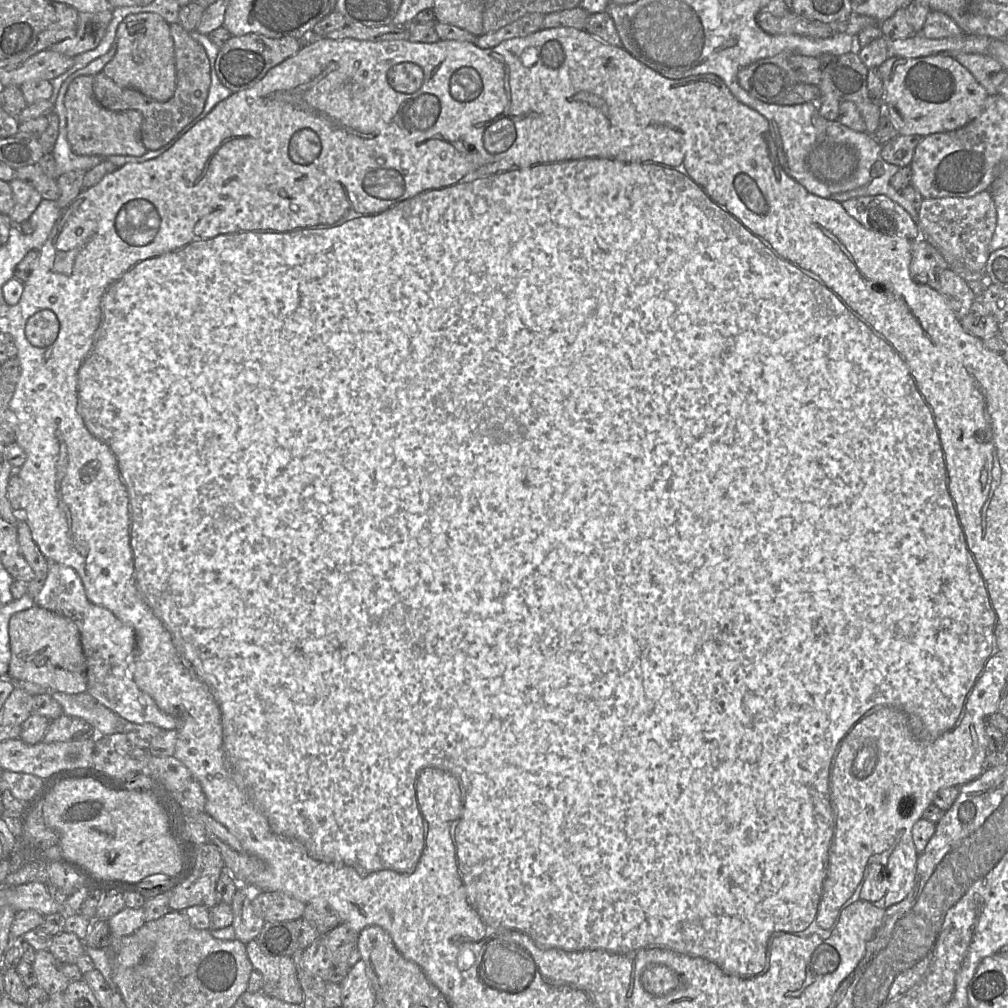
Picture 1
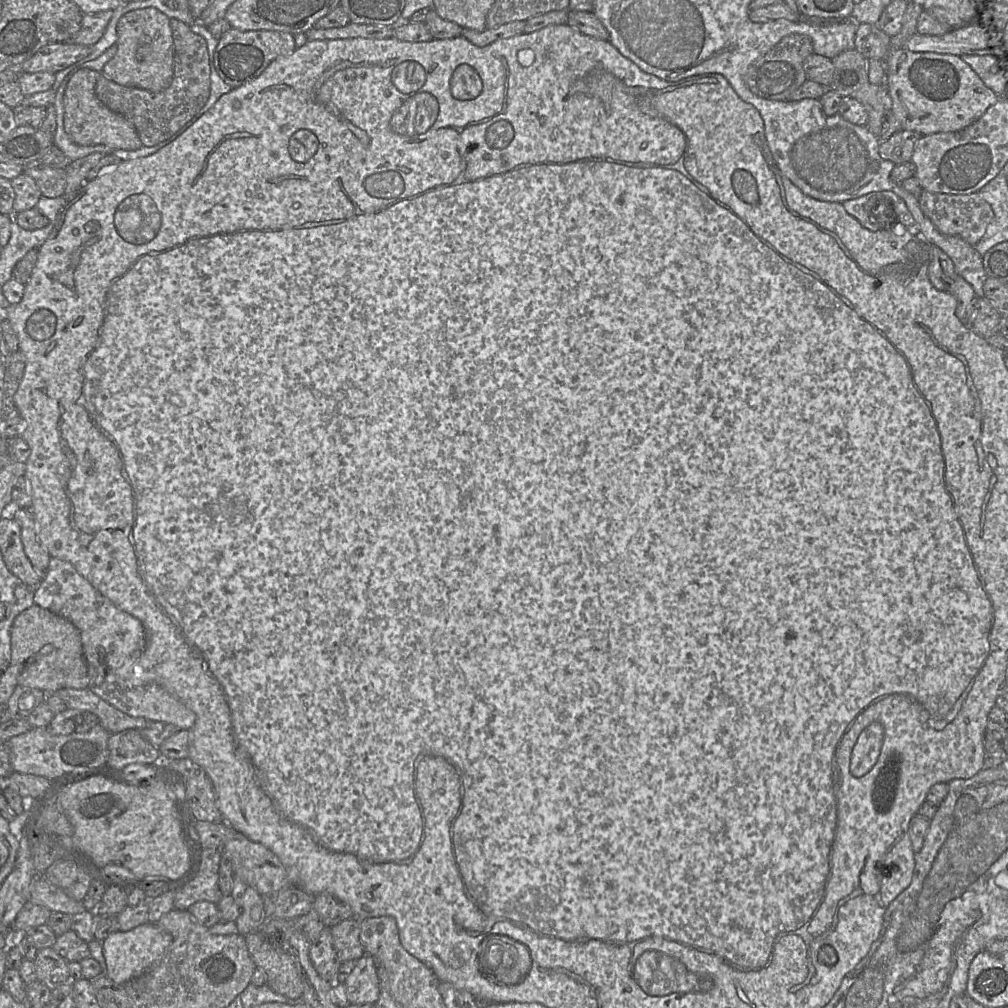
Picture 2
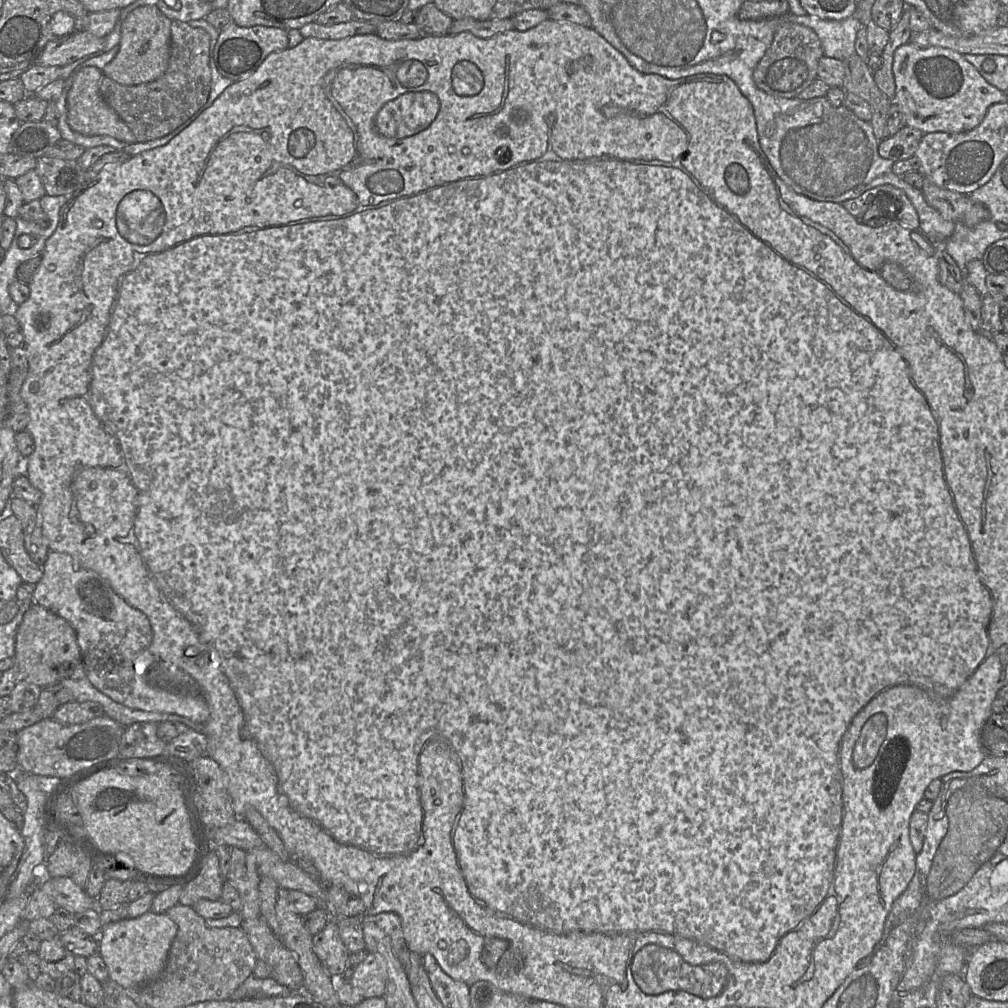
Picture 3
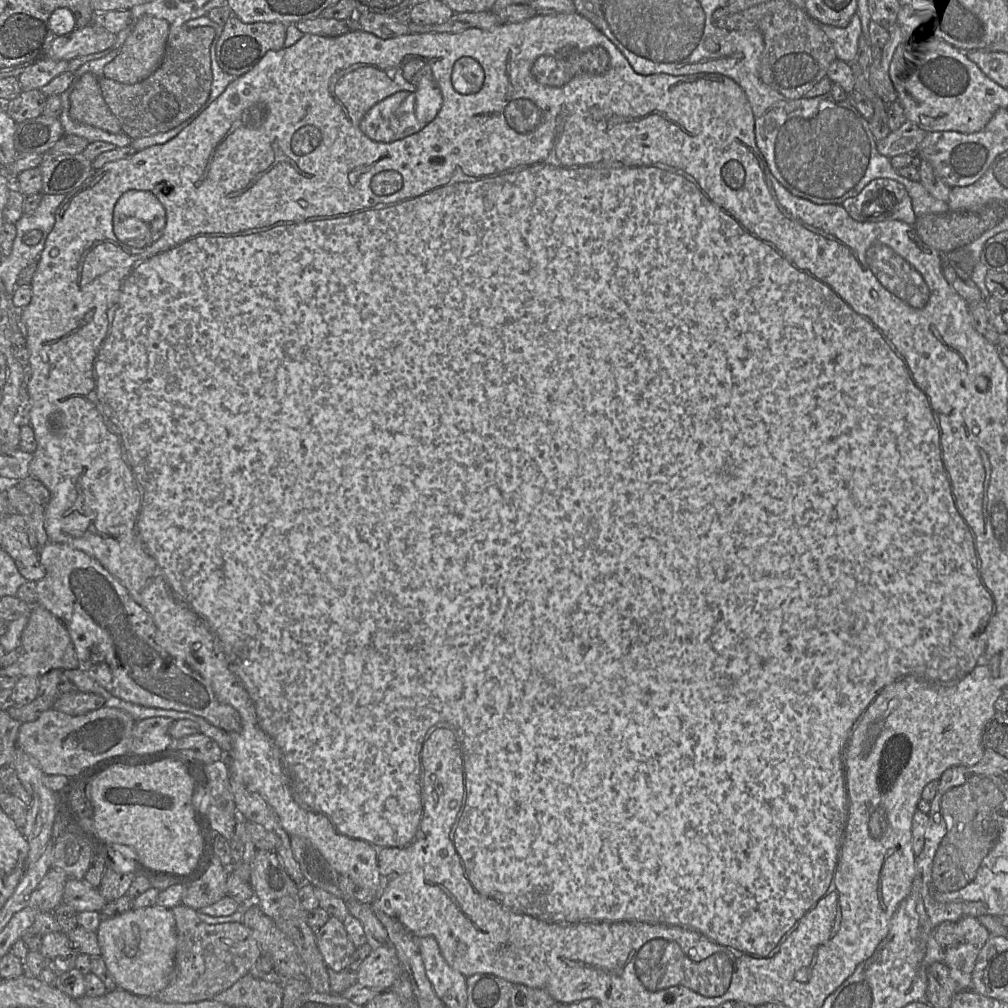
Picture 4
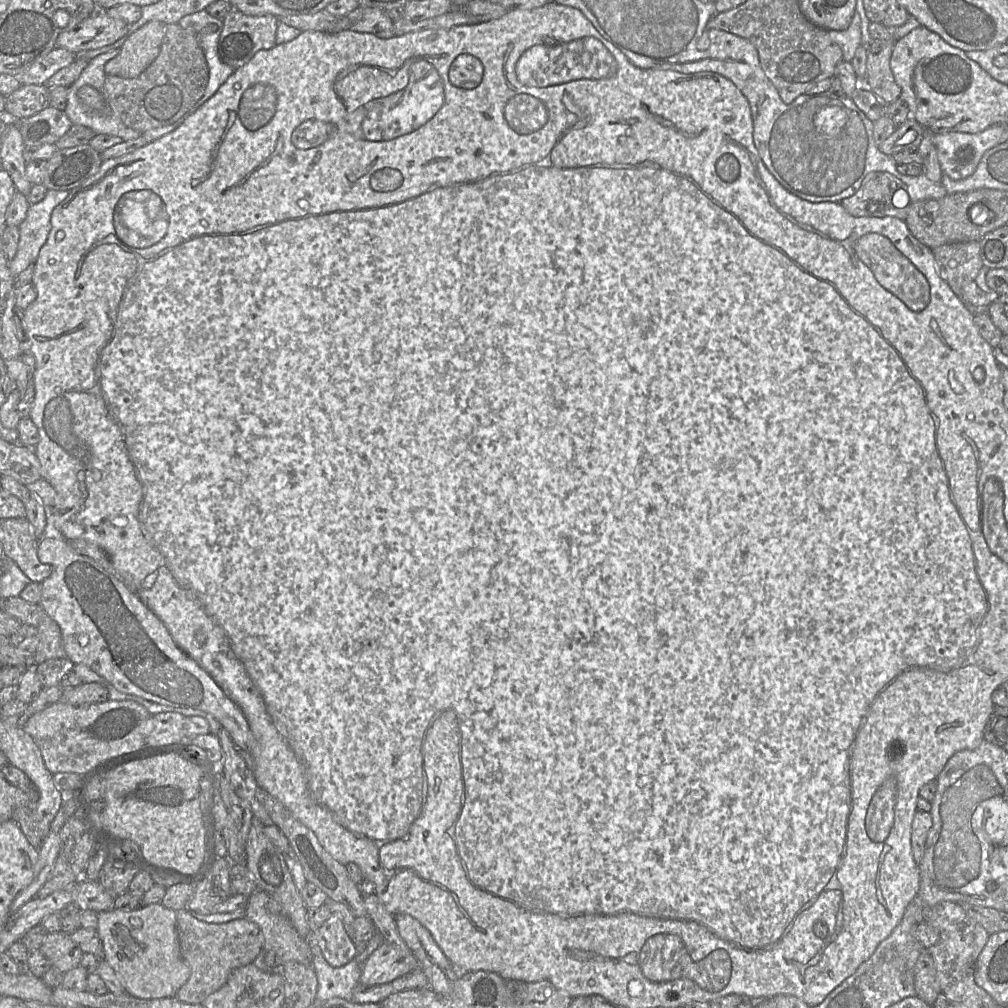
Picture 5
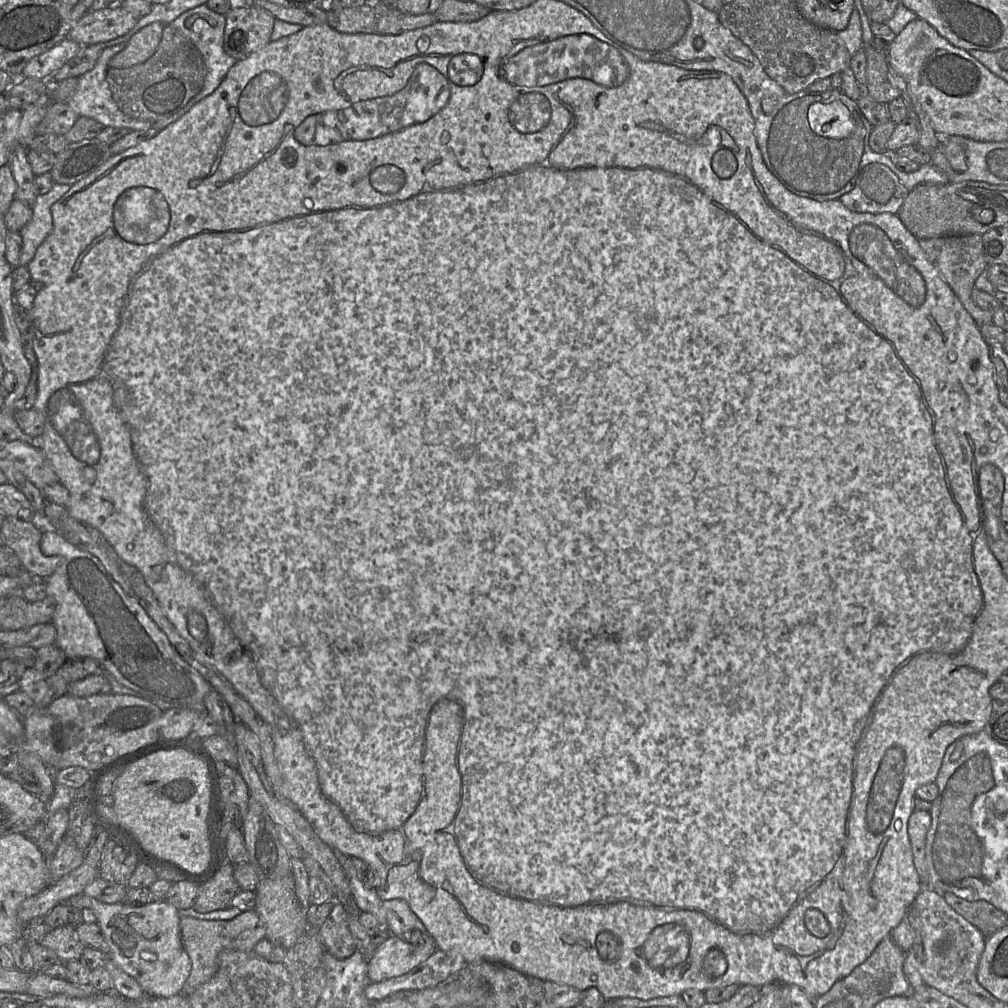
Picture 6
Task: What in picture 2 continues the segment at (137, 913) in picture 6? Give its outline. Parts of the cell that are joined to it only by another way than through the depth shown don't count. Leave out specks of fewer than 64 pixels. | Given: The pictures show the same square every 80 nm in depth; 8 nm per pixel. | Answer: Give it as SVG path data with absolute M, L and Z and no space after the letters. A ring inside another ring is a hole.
M147 922L129 931L117 930L102 942L106 961L106 975L117 984L125 984L156 966L173 940L172 935L156 925Z

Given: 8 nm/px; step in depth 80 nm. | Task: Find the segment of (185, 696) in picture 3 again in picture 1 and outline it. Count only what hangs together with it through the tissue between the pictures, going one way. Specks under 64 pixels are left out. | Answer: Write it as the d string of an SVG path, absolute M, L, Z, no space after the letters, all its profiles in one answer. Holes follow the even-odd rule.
M50 562L45 584L34 600L36 605L63 615L77 625L87 660L87 692L91 696L131 723L149 723L161 729L177 730L176 720L163 712L134 680L133 658L137 642L134 629L107 608L94 604L72 567Z

